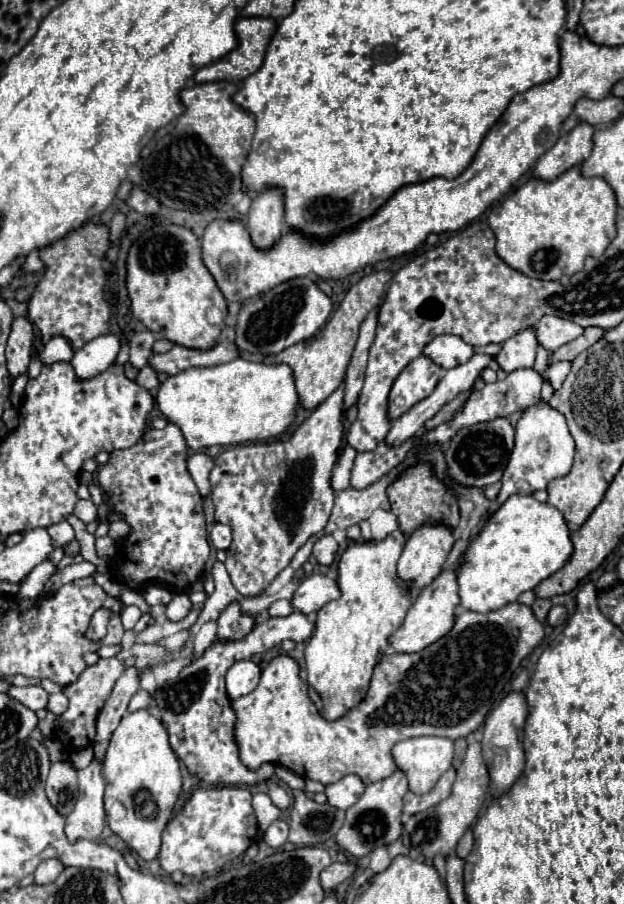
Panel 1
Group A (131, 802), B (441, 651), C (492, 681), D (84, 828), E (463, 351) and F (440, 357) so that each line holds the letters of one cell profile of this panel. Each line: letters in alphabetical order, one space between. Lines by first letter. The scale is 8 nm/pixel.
A
B C
D
E F

